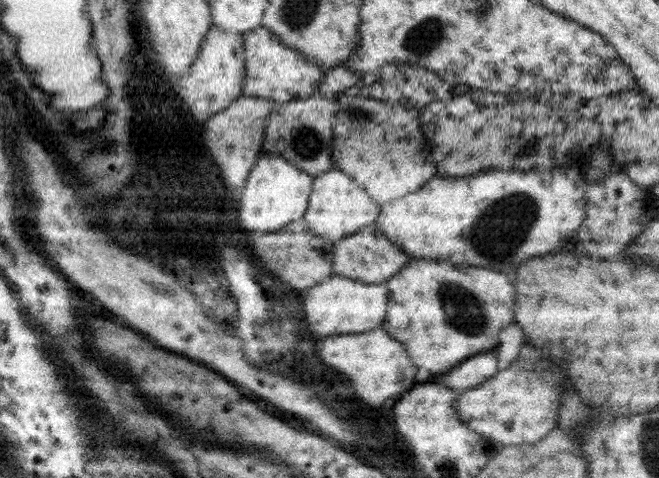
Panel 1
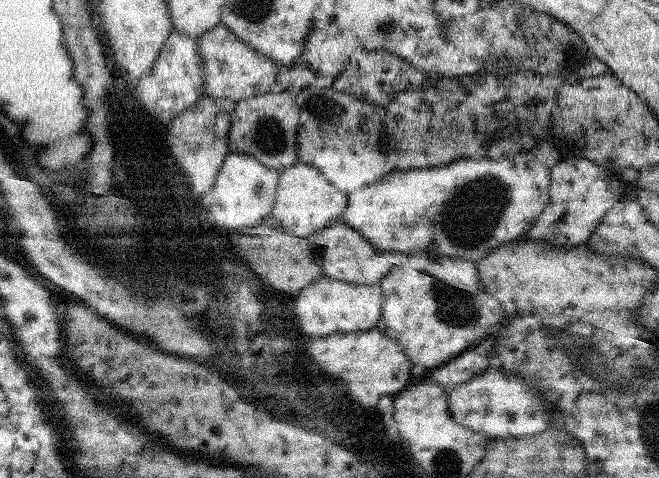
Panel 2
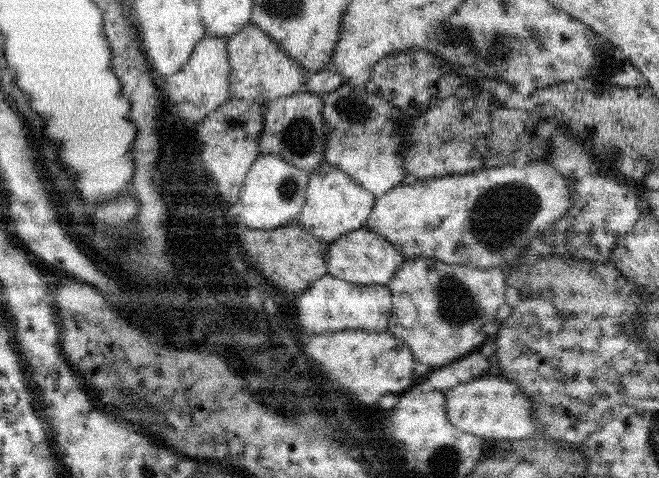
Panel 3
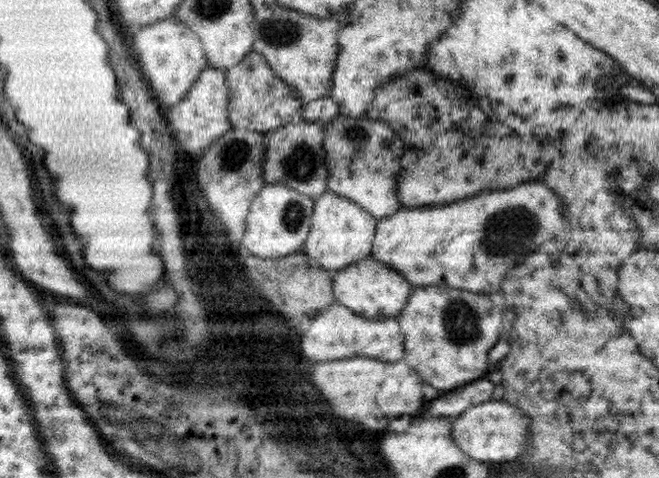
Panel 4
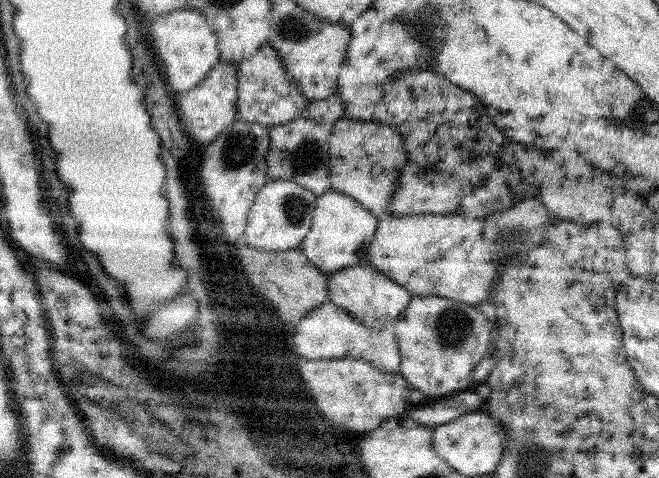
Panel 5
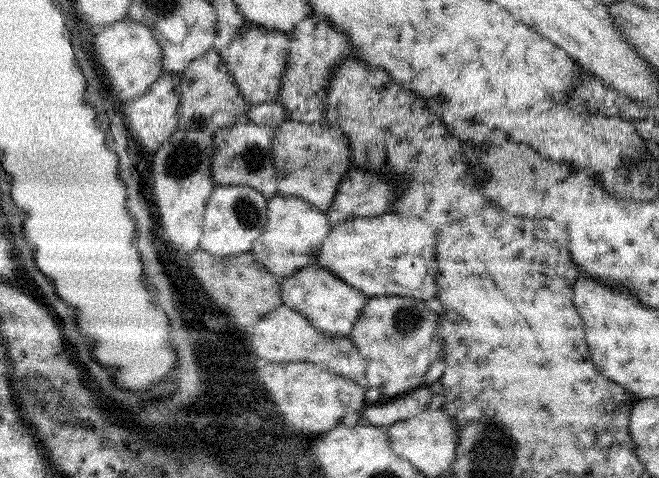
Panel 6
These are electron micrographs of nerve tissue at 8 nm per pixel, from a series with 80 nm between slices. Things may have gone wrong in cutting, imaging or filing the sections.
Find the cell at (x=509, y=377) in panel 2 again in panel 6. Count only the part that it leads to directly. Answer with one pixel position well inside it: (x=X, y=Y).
(x=429, y=440)

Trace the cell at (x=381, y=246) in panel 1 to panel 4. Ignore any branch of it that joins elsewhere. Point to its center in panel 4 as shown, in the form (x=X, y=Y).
(x=373, y=290)

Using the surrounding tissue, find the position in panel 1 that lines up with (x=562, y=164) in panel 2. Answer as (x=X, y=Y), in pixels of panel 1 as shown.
(x=592, y=182)

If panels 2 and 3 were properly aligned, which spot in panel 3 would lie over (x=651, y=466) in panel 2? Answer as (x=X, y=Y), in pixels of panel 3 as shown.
(x=654, y=471)

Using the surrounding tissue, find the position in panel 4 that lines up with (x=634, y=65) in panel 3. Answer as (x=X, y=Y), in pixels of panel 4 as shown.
(x=640, y=83)

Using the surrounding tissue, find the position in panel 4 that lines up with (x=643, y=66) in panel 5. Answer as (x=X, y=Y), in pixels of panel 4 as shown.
(x=626, y=45)

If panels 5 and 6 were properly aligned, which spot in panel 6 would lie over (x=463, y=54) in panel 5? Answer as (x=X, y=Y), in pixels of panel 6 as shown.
(x=410, y=50)

